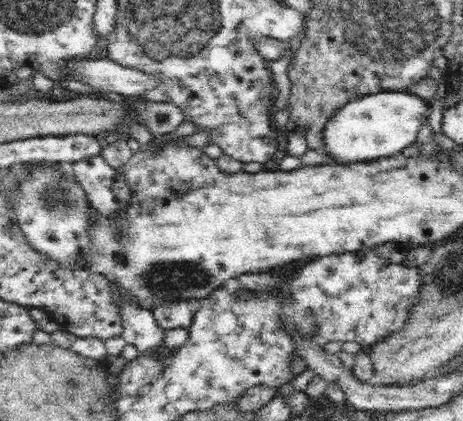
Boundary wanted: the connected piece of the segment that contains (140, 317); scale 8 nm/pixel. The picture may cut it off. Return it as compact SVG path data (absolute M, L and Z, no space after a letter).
M126 306L124 323L126 341L136 345L139 351L155 347L164 338L164 329L151 310Z

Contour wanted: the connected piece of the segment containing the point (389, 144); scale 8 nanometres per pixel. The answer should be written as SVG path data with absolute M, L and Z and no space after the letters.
M378 91L378 94L365 94L360 98L349 100L338 107L326 120L322 128L322 153L330 158L329 164L365 165L400 156L405 148L415 144L417 132L424 118L430 114L430 105L418 96L406 91Z

